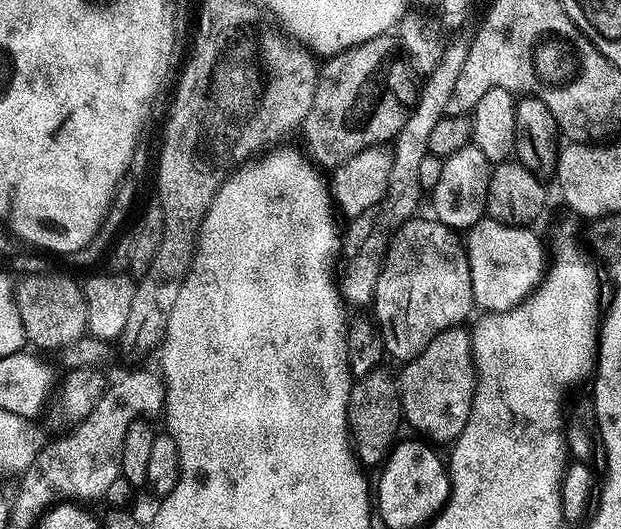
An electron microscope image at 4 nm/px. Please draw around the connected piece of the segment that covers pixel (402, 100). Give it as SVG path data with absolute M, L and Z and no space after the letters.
M392 33L379 35L357 47L351 47L349 51L331 56L325 63L328 64L325 67L323 64L316 76L314 105L310 105L310 113L306 113L302 132L308 141L306 149L311 158L321 168L335 169L350 161L354 153L362 153L362 149L388 145L395 140L402 125L406 125L409 111L416 104L418 79L399 38Z

